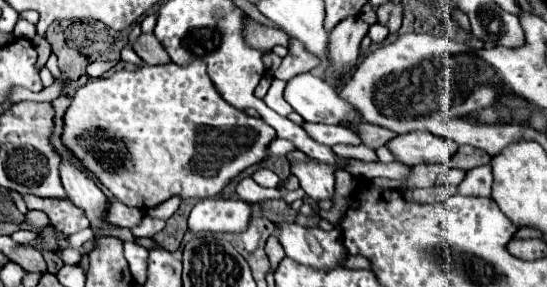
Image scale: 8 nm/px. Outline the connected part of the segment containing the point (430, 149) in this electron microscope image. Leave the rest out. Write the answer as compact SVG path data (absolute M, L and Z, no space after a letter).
M406 133L406 135L396 135L386 143L386 147L392 151L394 159L400 163L406 163L410 167L418 163L442 163L446 165L450 157L456 153L458 145L452 143L450 139L434 137L430 133Z

